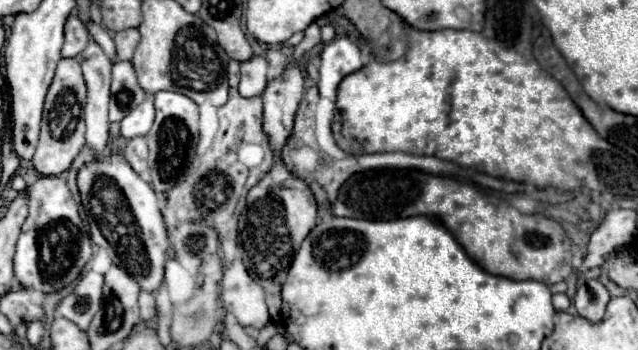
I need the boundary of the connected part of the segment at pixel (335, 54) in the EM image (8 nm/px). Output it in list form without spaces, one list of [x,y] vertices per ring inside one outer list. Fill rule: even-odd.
[[[335,37],[323,47],[321,69],[319,69],[319,95],[335,101],[339,83],[343,77],[359,71],[363,67],[361,51],[347,37]]]

